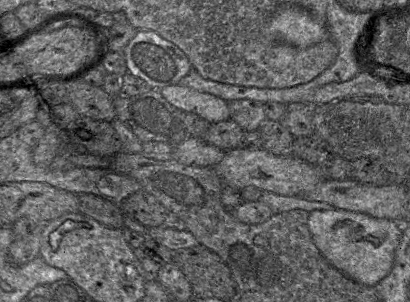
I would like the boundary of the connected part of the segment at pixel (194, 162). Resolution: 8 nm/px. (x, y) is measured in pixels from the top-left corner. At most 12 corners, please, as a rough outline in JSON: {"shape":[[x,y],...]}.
{"shape":[[188,137],[173,148],[185,165],[214,167],[226,151]]}

